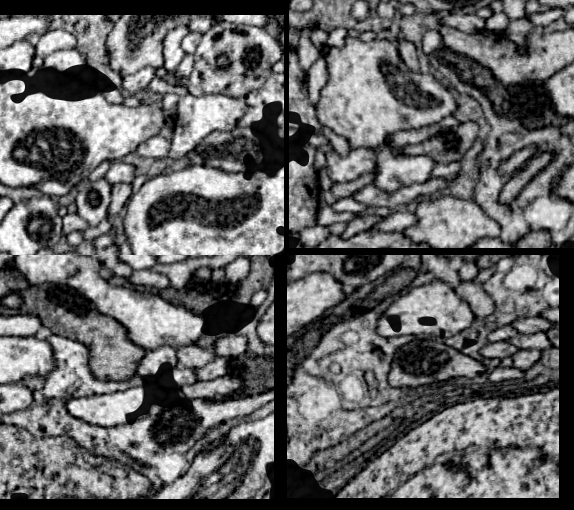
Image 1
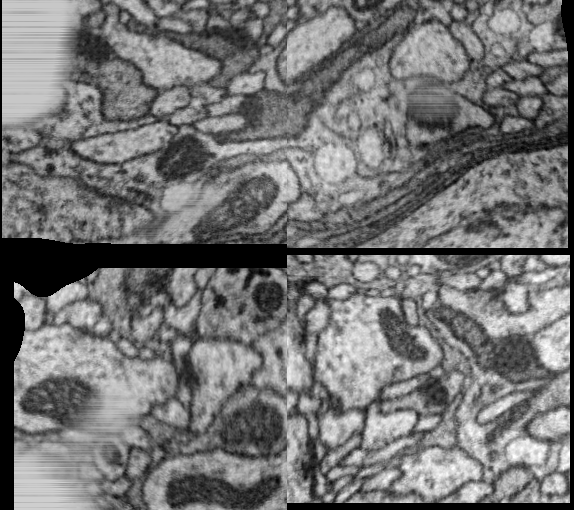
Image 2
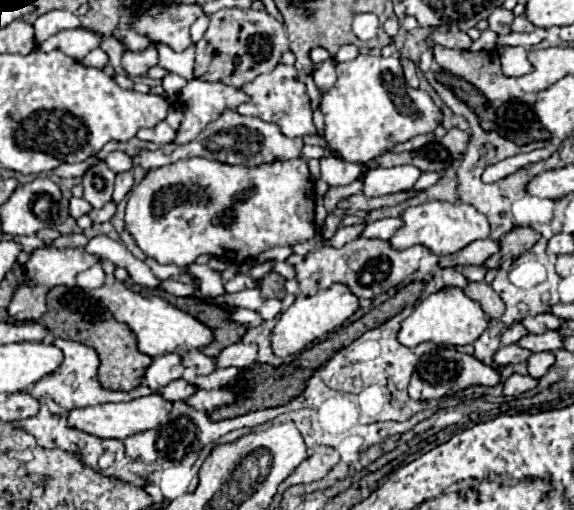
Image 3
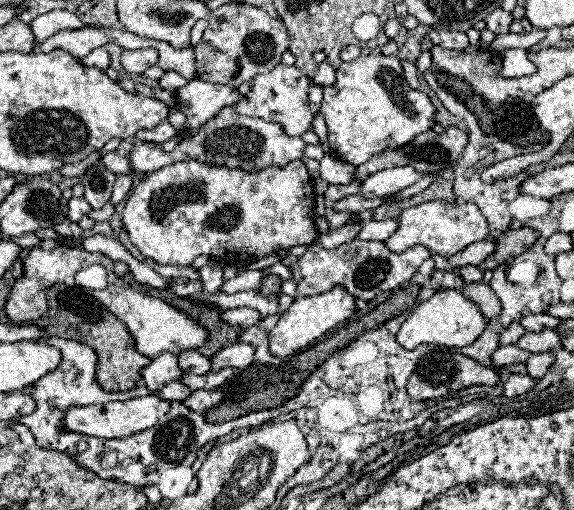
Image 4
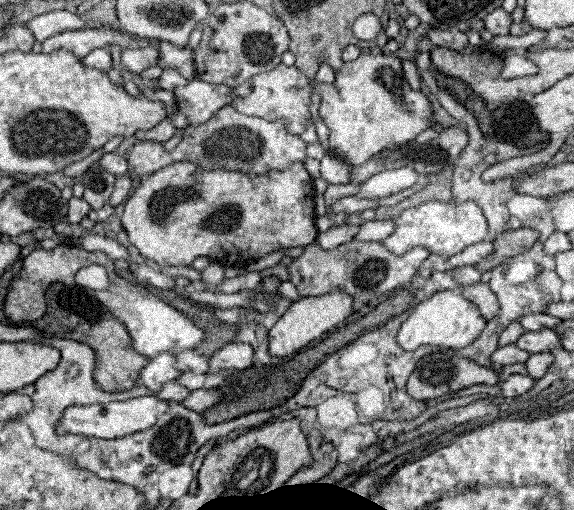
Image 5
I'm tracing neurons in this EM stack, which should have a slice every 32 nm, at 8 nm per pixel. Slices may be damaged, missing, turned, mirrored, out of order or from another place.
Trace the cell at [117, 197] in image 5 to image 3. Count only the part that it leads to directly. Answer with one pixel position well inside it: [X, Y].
[124, 185]

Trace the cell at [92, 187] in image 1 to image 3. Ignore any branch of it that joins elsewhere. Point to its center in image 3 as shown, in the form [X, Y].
[99, 183]

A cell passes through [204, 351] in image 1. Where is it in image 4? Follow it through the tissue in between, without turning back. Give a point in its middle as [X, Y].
[200, 364]

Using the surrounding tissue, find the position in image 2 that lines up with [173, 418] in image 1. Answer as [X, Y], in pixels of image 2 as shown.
[186, 150]

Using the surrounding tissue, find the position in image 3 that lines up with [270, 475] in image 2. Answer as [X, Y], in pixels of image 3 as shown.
[250, 181]

